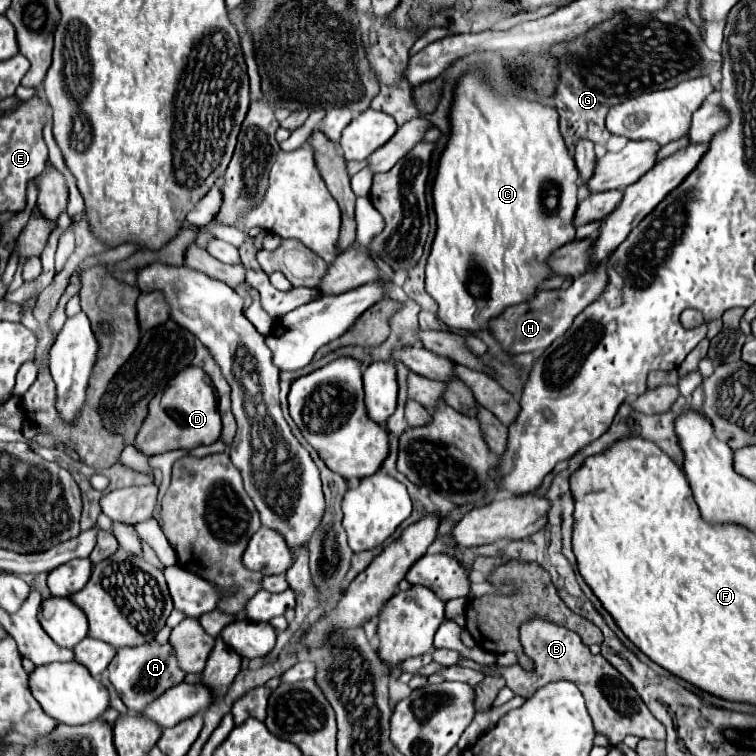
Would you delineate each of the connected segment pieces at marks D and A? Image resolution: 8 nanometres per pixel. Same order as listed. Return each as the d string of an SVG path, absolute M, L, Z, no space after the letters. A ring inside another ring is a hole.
M186 367L172 379L172 383L168 383L162 393L152 399L148 417L142 423L134 445L144 455L158 455L172 449L194 449L198 445L212 445L220 439L220 431L222 423L212 379L200 367Z
M156 641L138 645L138 647L118 649L116 657L108 665L110 683L118 691L124 705L134 713L142 713L144 707L148 707L148 703L152 703L152 699L158 699L166 689L182 683L184 675L186 673L180 671L180 667L176 663L176 655L172 651L172 645L170 643L160 645Z

